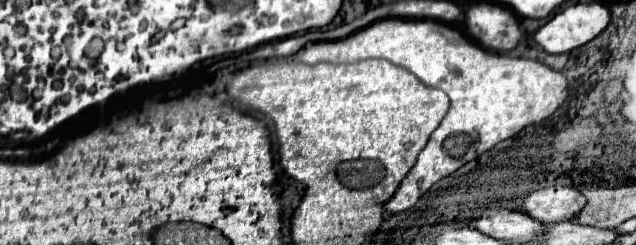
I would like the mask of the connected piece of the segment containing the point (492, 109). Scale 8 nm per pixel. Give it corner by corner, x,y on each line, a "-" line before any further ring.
382,19
348,39
308,43
298,53
298,61
308,65
322,61
354,63
362,59
388,59
414,73
422,83
444,89
450,97
450,111
430,135
428,145
418,155
414,169
402,181
396,195
386,203
388,213
408,211
434,183
490,151
496,143
514,137
526,125
548,119
568,97
568,81
560,71
532,59
492,55
468,41
460,31
428,19

